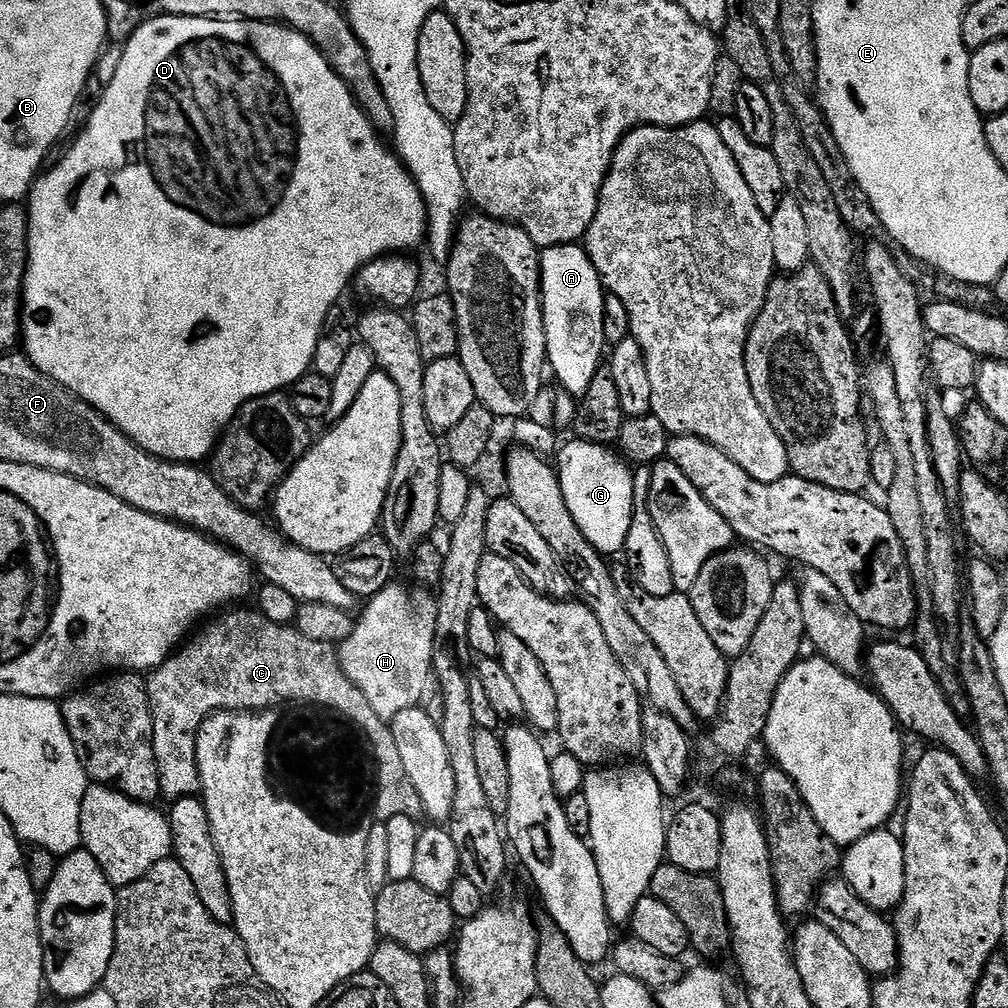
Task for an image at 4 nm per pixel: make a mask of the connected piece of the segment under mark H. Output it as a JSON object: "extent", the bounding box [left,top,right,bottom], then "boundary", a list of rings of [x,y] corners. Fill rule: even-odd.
{"extent":[338,582,436,722],"boundary":[[[393,582],[365,604],[352,633],[339,645],[338,655],[345,674],[366,694],[374,714],[391,722],[402,710],[417,707],[425,699],[428,684],[430,688],[436,601],[420,590],[411,596],[399,582]]]}

